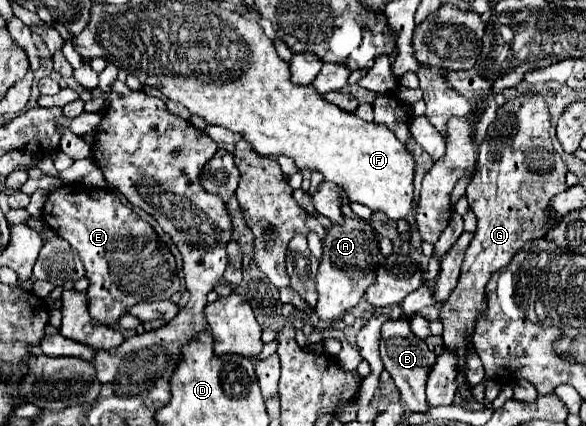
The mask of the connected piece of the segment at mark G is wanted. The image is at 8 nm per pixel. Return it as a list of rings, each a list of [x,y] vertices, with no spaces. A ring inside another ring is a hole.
[[[524,95],[520,99],[506,101],[496,111],[496,119],[478,147],[478,167],[466,189],[470,209],[478,217],[478,229],[466,249],[460,281],[440,311],[440,321],[444,325],[442,339],[446,347],[456,349],[460,357],[458,383],[464,395],[468,395],[466,381],[462,377],[466,355],[464,333],[472,333],[474,319],[484,311],[484,287],[490,275],[506,267],[526,241],[544,237],[550,227],[558,223],[558,219],[554,221],[548,217],[548,201],[568,189],[568,169],[562,157],[554,151],[548,129],[550,115],[544,99]]]

